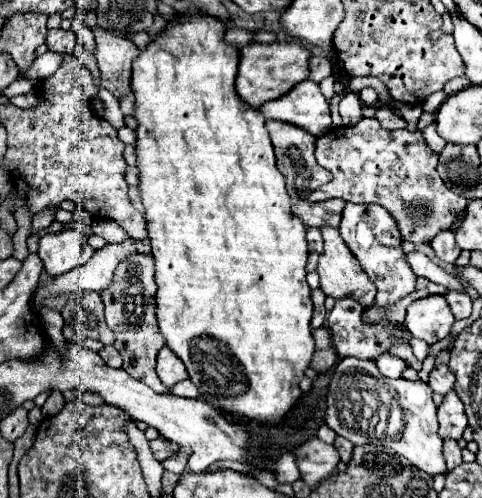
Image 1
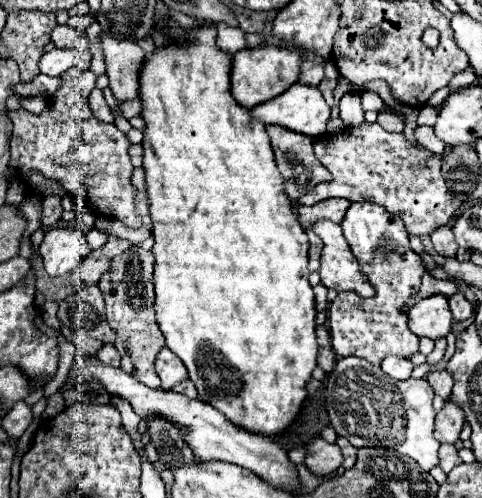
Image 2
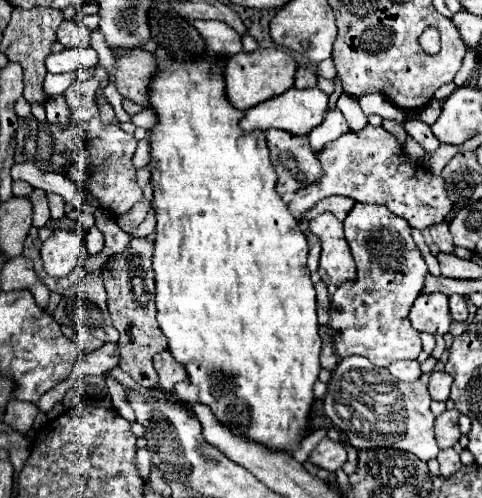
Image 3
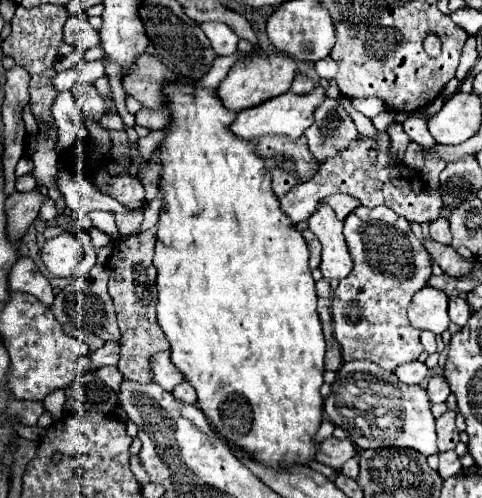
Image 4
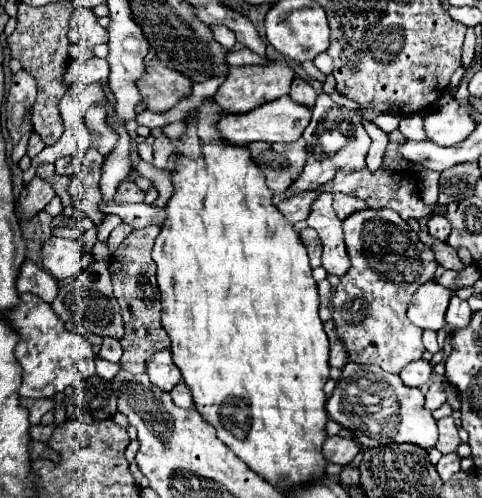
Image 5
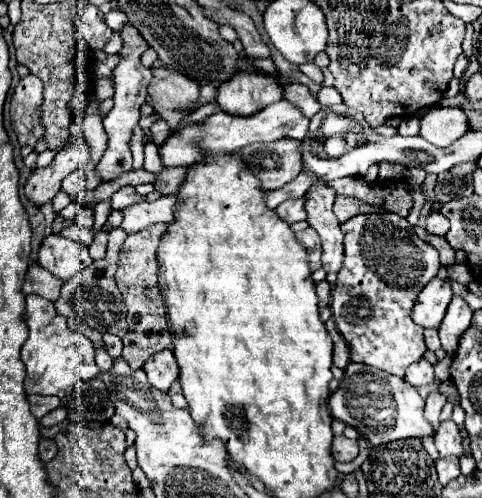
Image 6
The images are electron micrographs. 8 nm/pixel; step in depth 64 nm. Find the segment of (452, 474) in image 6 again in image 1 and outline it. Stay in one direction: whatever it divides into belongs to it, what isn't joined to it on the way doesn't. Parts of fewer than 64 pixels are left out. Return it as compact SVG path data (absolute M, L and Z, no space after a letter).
M444 440L444 460L446 460L448 470L456 468L456 466L462 462L460 446L458 446L454 440Z

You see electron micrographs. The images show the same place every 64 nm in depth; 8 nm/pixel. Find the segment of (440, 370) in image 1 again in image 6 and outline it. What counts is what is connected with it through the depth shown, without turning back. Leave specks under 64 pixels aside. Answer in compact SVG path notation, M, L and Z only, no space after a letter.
M438 390L430 392L428 398L426 398L426 410L424 410L424 416L428 418L428 422L434 426L434 430L440 426L440 412L442 412L442 406L446 404L446 396L440 394Z

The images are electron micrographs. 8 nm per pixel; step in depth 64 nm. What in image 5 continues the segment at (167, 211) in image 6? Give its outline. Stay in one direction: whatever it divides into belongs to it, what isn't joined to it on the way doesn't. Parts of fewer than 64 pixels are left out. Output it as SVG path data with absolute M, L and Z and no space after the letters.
M100 202L100 208L104 208L108 214L118 214L128 226L144 228L150 224L164 224L166 222L166 208L154 206L154 204L118 204L118 202Z

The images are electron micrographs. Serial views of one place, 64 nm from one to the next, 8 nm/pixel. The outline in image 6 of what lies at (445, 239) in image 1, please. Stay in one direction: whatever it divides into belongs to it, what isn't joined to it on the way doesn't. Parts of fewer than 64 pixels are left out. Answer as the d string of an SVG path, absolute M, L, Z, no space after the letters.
M430 212L430 214L426 216L426 230L428 230L430 234L444 236L444 234L448 232L448 228L450 228L450 224L448 224L448 220L446 220L440 212Z

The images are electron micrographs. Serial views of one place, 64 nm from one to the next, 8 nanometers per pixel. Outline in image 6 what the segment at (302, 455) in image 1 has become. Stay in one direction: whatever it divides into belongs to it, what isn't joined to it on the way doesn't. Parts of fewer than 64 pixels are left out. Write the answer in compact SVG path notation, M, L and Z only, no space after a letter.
M344 434L336 436L332 444L332 456L338 462L352 462L358 456L358 440L350 440Z

